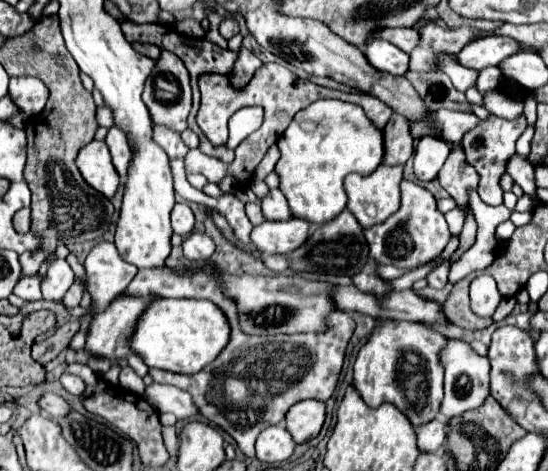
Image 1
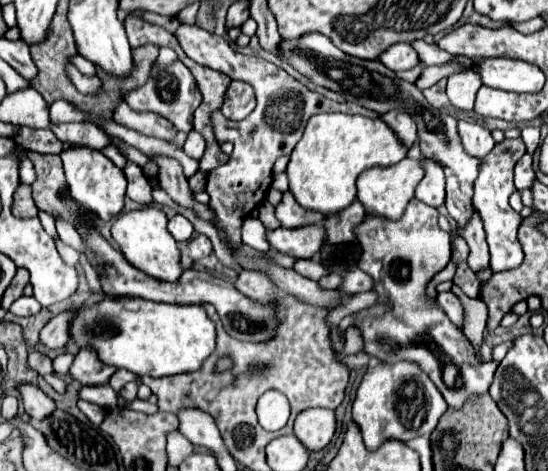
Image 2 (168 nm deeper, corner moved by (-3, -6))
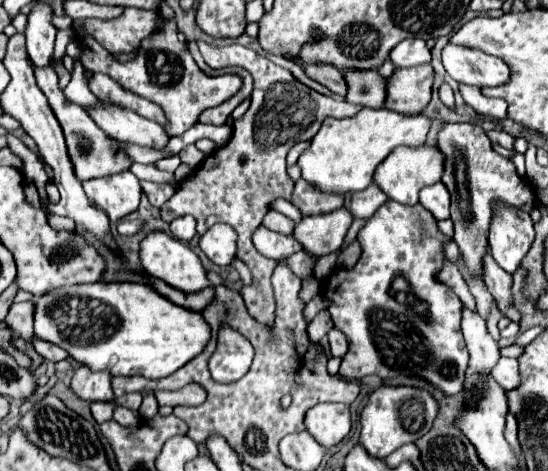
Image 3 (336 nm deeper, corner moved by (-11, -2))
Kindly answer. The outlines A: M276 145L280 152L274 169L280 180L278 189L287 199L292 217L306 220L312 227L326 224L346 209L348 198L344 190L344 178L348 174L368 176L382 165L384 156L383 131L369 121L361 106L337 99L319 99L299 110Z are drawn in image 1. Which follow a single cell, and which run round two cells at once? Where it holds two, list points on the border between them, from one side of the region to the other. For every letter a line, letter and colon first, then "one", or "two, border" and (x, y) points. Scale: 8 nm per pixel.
A: one

